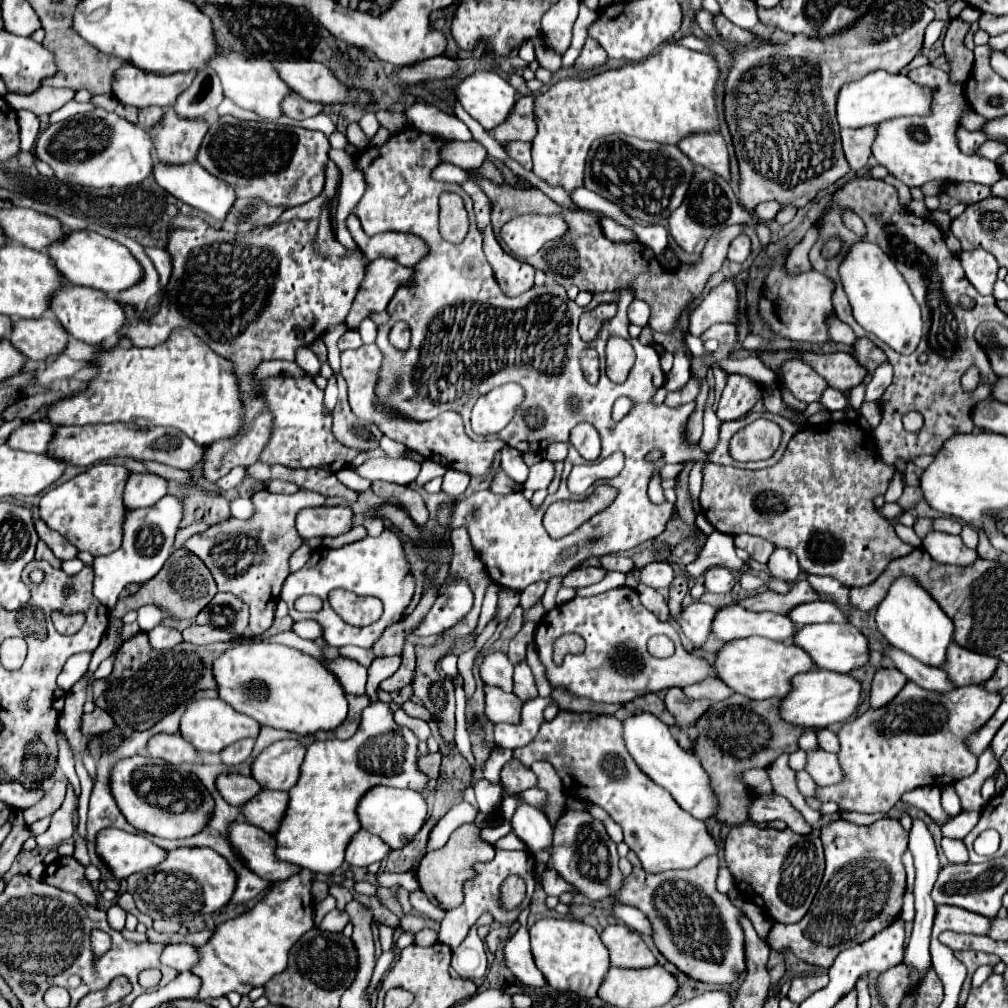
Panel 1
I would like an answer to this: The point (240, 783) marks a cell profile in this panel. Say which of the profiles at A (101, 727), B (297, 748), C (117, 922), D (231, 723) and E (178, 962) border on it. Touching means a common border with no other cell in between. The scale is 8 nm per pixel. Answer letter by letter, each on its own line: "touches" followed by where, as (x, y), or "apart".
A: apart
B: touches (256, 781)
C: apart
D: apart
E: apart

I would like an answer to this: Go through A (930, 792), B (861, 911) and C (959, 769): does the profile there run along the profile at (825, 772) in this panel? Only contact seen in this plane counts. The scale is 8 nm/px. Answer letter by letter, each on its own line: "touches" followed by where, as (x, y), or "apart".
A: apart
B: apart
C: touches (841, 773)

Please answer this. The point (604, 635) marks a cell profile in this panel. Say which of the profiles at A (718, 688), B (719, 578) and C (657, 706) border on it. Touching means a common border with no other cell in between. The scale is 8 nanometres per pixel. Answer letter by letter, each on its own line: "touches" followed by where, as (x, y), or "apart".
A: touches (698, 681)
B: apart
C: touches (643, 695)

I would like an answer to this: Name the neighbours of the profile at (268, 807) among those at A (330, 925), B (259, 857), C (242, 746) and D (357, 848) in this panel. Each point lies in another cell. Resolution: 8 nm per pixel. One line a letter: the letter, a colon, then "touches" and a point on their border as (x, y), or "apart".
A: apart
B: touches (255, 825)
C: apart
D: apart

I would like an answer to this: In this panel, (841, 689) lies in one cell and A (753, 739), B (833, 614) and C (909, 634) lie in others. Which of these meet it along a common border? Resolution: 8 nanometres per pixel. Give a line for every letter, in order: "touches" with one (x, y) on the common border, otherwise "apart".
A: touches (786, 721)
B: apart
C: apart

